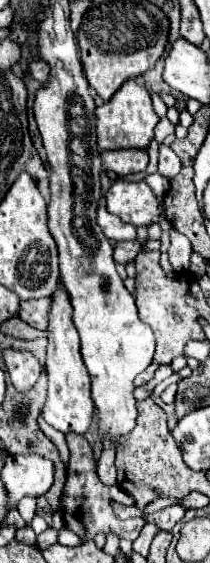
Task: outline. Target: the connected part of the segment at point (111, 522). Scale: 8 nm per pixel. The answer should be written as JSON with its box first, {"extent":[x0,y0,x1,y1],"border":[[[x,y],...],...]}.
{"extent":[61,433,185,543],"border":[[[67,433],[65,439],[67,439],[67,445],[69,445],[69,465],[67,465],[67,481],[65,481],[63,495],[61,495],[63,521],[65,521],[65,527],[71,529],[81,539],[81,543],[91,541],[98,533],[113,533],[113,535],[123,537],[123,539],[135,539],[145,523],[155,523],[159,529],[171,531],[173,525],[185,515],[183,507],[171,505],[171,507],[165,507],[165,509],[161,509],[161,511],[157,511],[153,515],[133,517],[133,519],[127,519],[127,521],[117,519],[113,512],[113,507],[111,507],[111,501],[114,500],[114,502],[132,506],[136,503],[135,499],[122,489],[119,489],[118,485],[109,487],[99,481],[99,477],[95,473],[93,451],[91,451],[91,447],[89,447],[89,443],[85,441],[83,435]]]}

